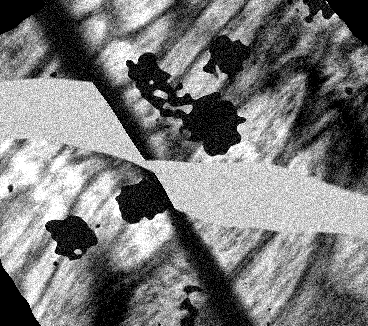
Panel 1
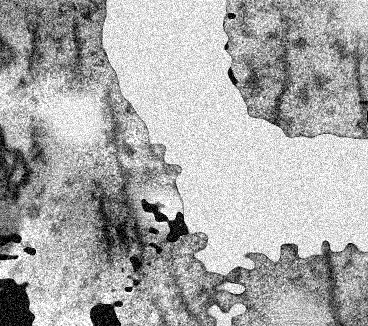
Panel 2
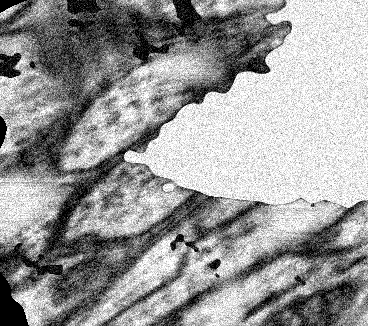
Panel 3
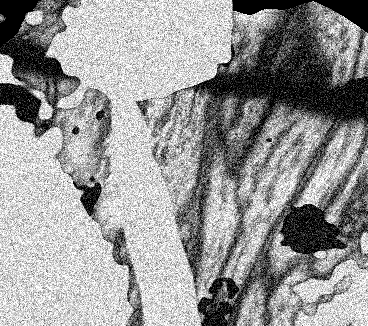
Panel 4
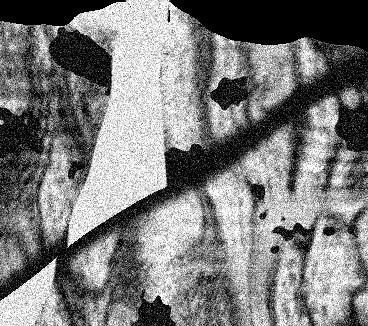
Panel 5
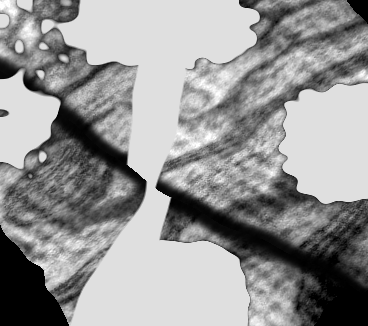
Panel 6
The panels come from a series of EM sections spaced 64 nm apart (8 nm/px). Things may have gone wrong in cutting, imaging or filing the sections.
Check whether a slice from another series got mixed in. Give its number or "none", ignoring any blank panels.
2

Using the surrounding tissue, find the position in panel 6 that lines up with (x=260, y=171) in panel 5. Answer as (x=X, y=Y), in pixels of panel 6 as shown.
(x=110, y=94)

